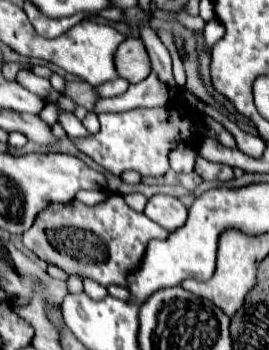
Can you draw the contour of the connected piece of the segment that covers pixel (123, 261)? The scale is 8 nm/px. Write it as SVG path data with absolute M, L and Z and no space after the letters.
M109 196L97 206L85 206L79 200L69 204L47 206L33 222L33 226L21 236L25 248L47 264L55 264L69 276L77 274L99 282L101 286L127 286L127 276L137 270L147 242L153 238L165 240L169 232L149 220L145 214L131 210L123 196Z

